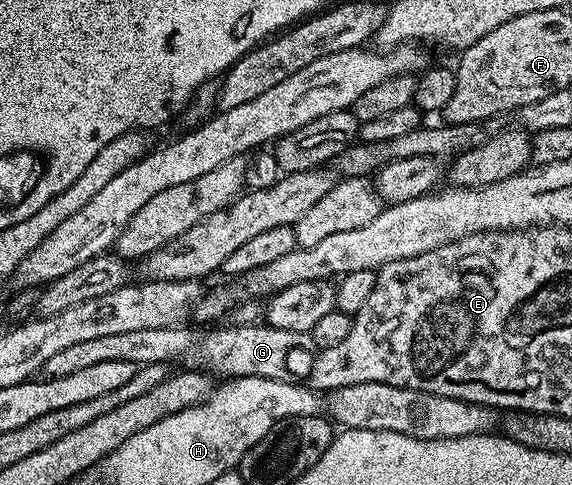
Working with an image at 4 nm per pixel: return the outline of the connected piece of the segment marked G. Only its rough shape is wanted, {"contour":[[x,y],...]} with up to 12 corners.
{"contour":[[224,326],[136,329],[68,345],[41,374],[68,377],[99,361],[179,359],[222,377],[302,381],[307,332]]}

